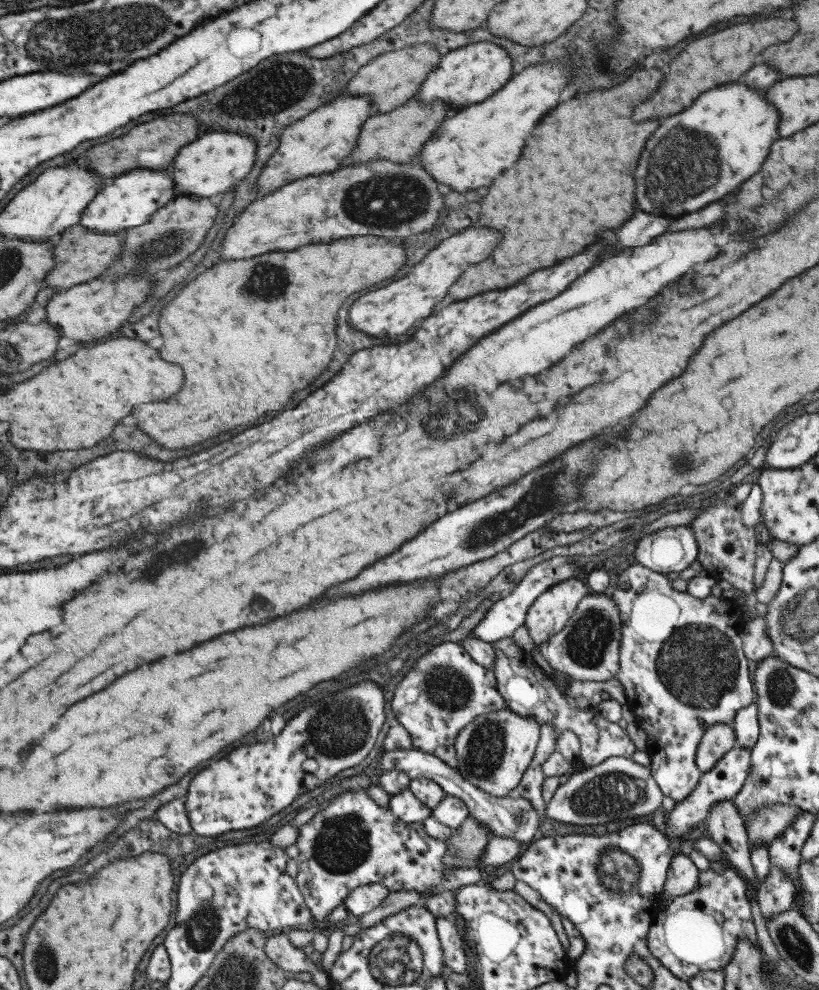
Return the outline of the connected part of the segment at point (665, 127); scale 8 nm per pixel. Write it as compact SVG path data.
M721 84L703 92L687 110L661 120L659 128L643 146L639 164L635 168L637 208L651 214L679 218L685 212L699 210L705 204L719 200L761 168L769 146L777 138L777 120L779 114L775 106L765 100L765 94L751 90L745 84Z

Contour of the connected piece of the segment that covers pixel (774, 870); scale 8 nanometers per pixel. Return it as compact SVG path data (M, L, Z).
M771 866L765 880L759 884L756 892L752 892L759 906L763 920L778 912L792 908L794 886L790 876L778 866Z

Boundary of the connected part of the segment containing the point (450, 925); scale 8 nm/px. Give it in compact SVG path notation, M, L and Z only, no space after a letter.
M436 916L436 933L442 950L444 966L448 972L463 973L466 970L466 956L462 939L451 916Z

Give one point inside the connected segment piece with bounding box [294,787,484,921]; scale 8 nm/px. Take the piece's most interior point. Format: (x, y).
(352, 841)

